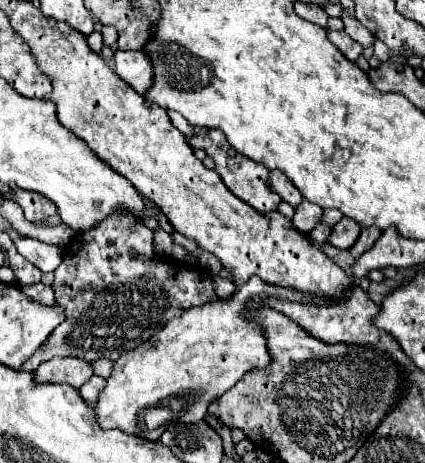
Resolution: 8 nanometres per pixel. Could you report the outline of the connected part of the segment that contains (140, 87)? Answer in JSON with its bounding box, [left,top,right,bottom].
[114,51,152,95]

